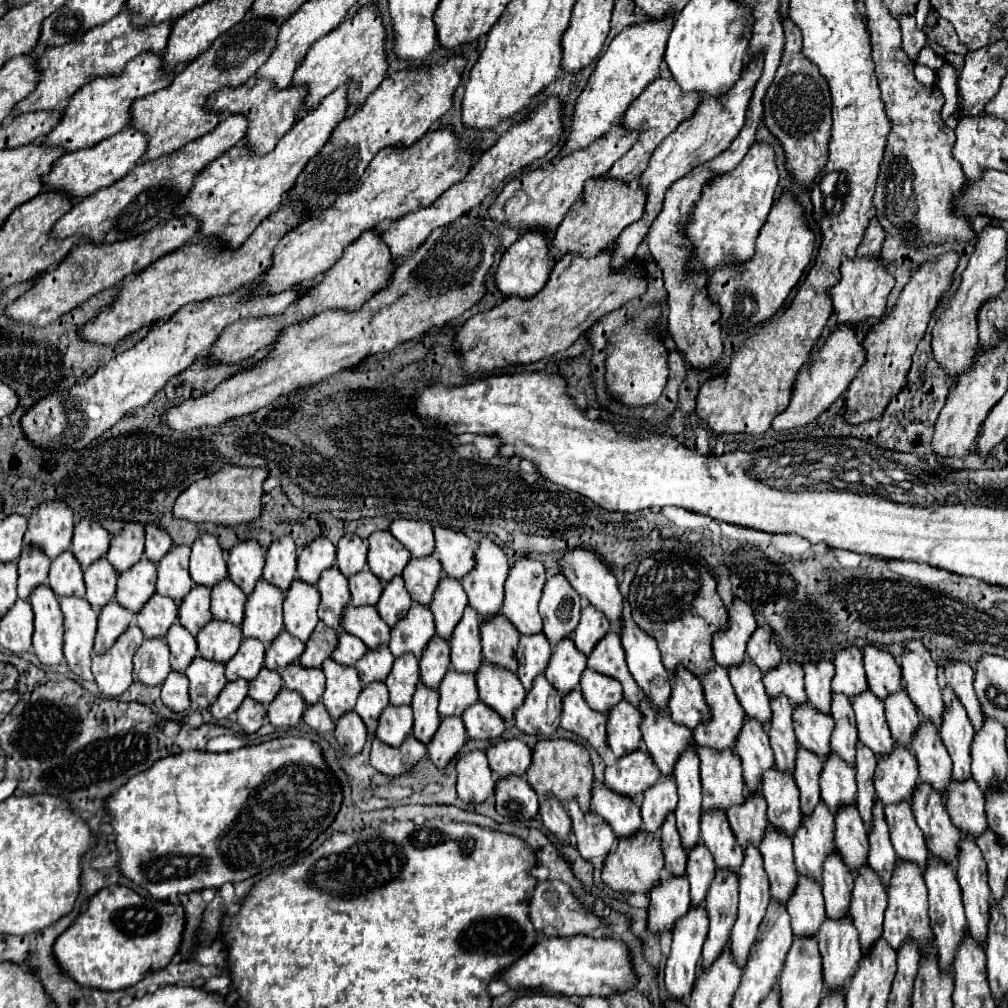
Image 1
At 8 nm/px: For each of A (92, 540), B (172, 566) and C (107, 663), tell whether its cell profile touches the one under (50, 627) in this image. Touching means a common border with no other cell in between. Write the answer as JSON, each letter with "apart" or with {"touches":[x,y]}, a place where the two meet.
{"A":"apart","B":"apart","C":"apart"}

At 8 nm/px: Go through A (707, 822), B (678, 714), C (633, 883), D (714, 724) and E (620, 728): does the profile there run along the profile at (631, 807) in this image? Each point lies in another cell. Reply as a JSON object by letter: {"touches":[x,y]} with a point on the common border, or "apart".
{"A":"apart","B":"apart","C":{"touches":[631,836]},"D":"apart","E":"apart"}

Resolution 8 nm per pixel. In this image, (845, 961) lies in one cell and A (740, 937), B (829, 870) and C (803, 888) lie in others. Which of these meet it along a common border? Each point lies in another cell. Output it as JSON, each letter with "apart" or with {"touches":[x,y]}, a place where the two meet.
{"A":"apart","B":{"touches":[836,918]},"C":{"touches":[820,926]}}

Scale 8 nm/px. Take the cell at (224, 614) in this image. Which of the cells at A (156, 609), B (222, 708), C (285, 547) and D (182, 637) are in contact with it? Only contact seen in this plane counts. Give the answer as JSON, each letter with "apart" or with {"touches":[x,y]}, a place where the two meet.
{"A":"apart","B":"apart","C":"apart","D":"apart"}

